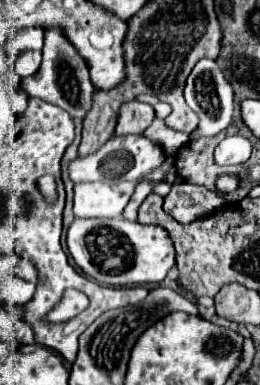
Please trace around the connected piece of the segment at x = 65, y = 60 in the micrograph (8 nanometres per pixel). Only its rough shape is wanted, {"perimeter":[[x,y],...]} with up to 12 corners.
{"perimeter":[[60,30],[44,34],[44,58],[22,80],[40,98],[82,120],[94,86]]}

